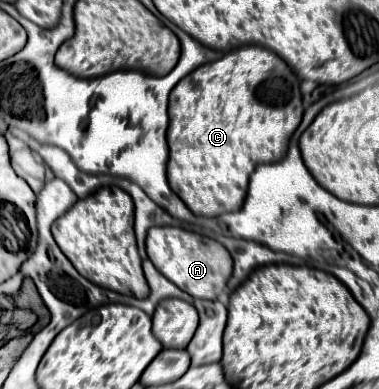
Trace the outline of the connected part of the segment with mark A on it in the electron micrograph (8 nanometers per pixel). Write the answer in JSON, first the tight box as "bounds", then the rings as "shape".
{"bounds":[147,227,233,299],"shape":[[[181,227],[149,229],[147,255],[169,281],[173,281],[179,289],[187,291],[191,297],[199,299],[217,299],[227,289],[227,281],[233,273],[233,259],[219,241]]]}

